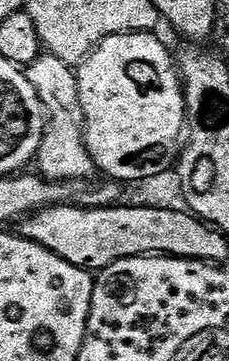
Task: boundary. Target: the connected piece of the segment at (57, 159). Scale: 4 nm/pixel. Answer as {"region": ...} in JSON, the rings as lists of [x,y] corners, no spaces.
{"region":[[[49,52],[43,53],[24,72],[28,76],[28,84],[36,88],[42,106],[46,110],[46,135],[38,149],[36,159],[37,173],[48,182],[63,184],[82,184],[85,178],[96,174],[92,156],[86,147],[86,125],[84,124],[84,108],[80,104],[80,84],[75,67],[71,63],[60,60]]]}

